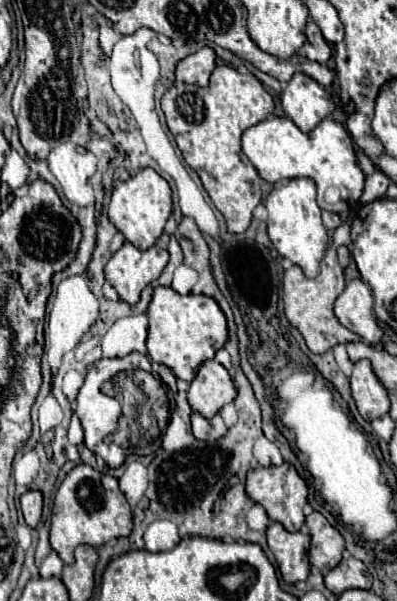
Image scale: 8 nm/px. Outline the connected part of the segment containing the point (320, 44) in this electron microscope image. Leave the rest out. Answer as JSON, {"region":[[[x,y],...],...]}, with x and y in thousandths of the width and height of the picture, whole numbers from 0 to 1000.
{"region":[[[776,32],[776,42],[771,42],[771,72],[766,72],[761,85],[781,101],[801,101],[806,108],[821,108],[821,101],[836,92],[831,75],[811,62],[806,45],[786,32]]]}

